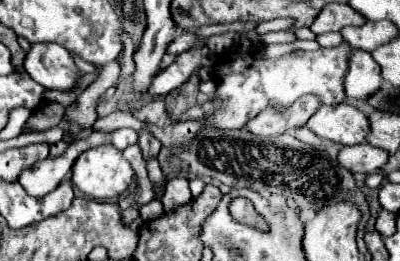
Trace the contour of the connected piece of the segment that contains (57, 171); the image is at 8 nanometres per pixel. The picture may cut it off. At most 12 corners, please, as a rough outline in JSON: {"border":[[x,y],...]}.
{"border":[[103,132],[75,140],[61,156],[23,170],[17,182],[41,198],[59,186],[83,150],[109,142]]}

